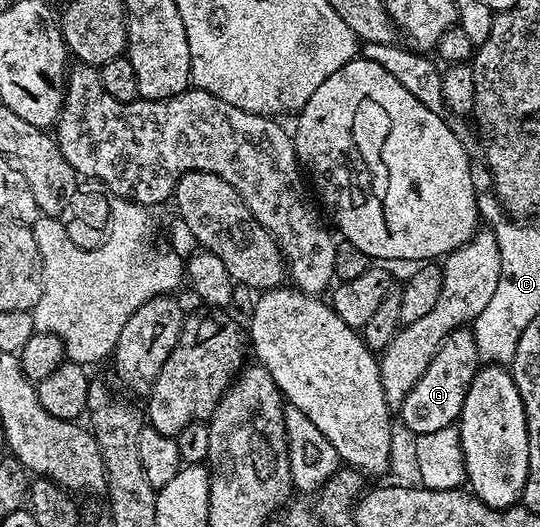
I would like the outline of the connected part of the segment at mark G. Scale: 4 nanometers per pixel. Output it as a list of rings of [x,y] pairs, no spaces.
[[[467,327],[453,330],[441,343],[437,355],[433,355],[433,363],[425,367],[425,375],[413,383],[413,391],[409,391],[403,404],[398,406],[397,413],[403,416],[404,427],[411,435],[418,435],[455,425],[463,410],[465,395],[469,395],[469,387],[480,368],[481,358],[474,332]]]

